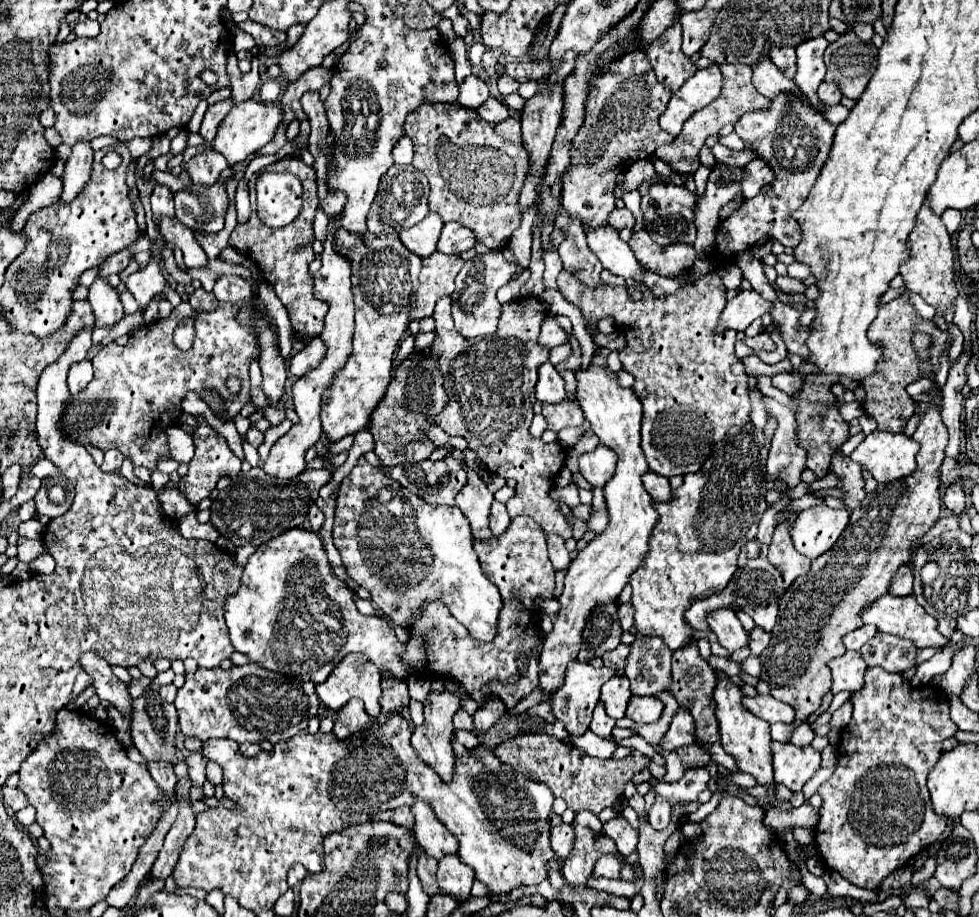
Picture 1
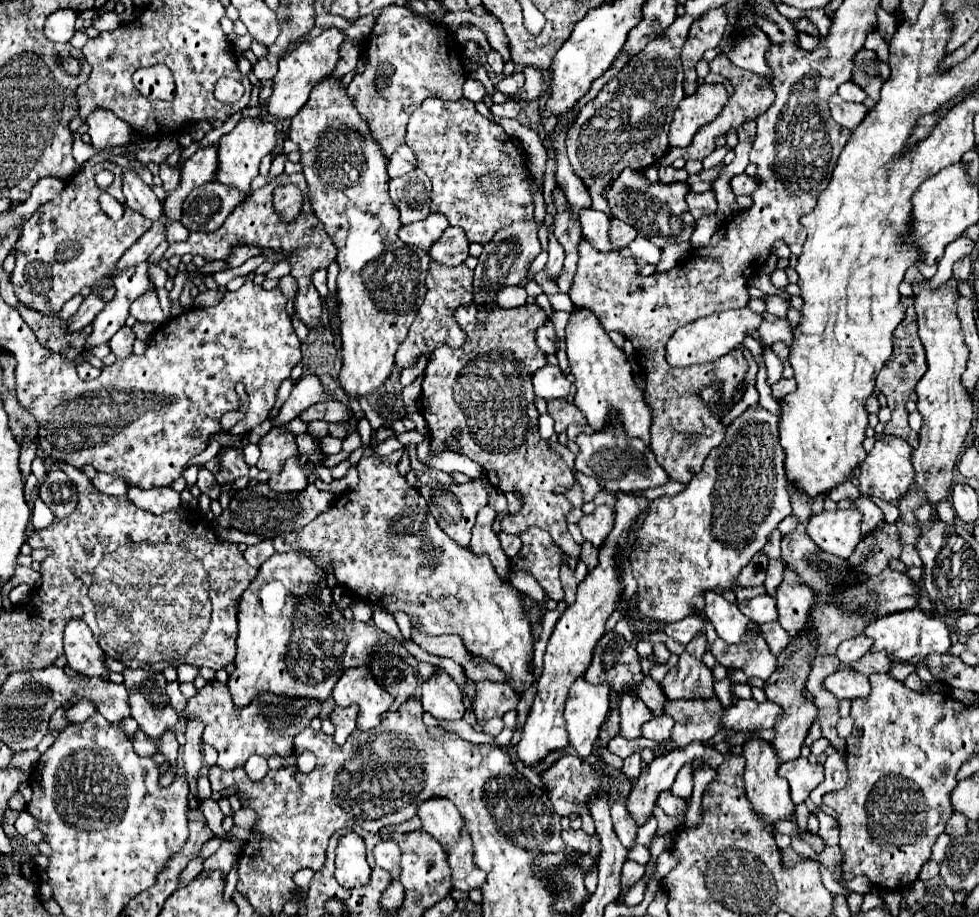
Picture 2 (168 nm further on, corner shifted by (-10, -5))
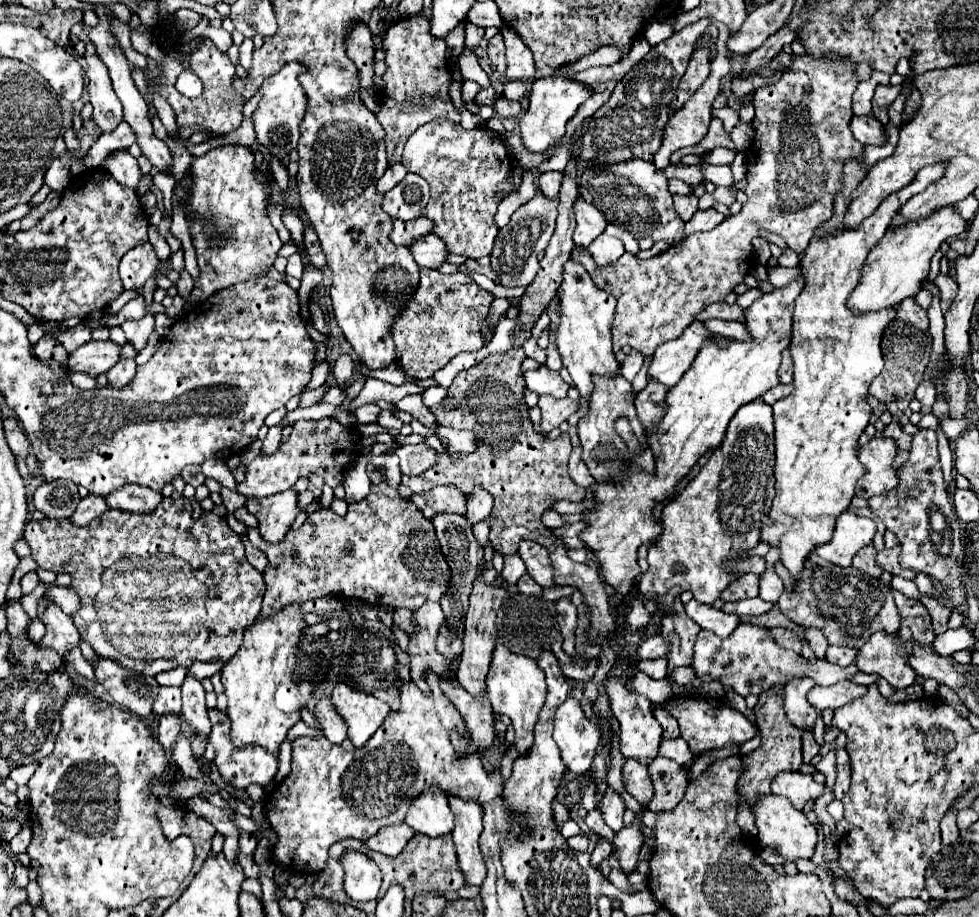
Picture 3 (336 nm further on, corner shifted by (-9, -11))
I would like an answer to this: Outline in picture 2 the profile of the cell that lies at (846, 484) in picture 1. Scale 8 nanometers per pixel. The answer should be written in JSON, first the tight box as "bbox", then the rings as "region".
{"bbox":[851,494,883,534],"region":[[[859,494],[859,498],[851,498],[851,502],[857,506],[857,510],[863,514],[863,522],[861,522],[861,530],[863,534],[867,534],[869,530],[873,530],[877,526],[877,522],[883,520],[883,512],[871,502],[869,496]]]}

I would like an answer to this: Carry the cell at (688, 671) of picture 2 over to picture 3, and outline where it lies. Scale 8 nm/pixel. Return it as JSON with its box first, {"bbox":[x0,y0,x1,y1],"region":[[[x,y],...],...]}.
{"bbox":[660,598,700,670],"region":[[[674,598],[670,614],[662,614],[660,622],[660,634],[664,640],[668,640],[670,650],[666,654],[668,658],[668,670],[680,668],[680,666],[690,666],[692,660],[692,648],[696,642],[696,636],[700,632],[700,626],[684,616],[684,604],[680,598]]]}

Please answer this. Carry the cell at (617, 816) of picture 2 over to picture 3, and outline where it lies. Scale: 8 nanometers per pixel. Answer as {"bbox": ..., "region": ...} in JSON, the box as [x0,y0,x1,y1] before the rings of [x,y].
{"bbox":[598,786,626,832],"region":[[[608,786],[598,806],[600,806],[598,810],[600,810],[602,816],[604,816],[604,822],[606,822],[614,832],[618,832],[618,830],[624,826],[624,824],[622,824],[622,816],[624,816],[624,810],[626,810],[622,796],[620,796],[614,788]]]}

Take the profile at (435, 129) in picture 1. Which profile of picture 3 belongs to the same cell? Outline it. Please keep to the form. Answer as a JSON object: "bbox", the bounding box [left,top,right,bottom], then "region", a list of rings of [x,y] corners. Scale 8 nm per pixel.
{"bbox":[402,120,512,260],"region":[[[434,120],[408,138],[402,164],[408,172],[420,174],[430,184],[432,198],[422,210],[422,216],[434,222],[432,234],[444,240],[446,250],[476,260],[490,256],[498,234],[498,228],[494,226],[494,214],[498,208],[496,188],[512,170],[500,134],[484,126],[464,130],[450,120]]]}

